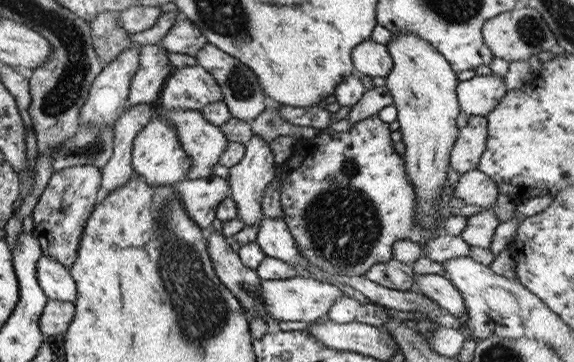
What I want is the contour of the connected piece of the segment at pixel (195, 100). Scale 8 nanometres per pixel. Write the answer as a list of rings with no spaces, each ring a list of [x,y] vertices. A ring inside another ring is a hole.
[[[199,65],[173,68],[165,79],[156,105],[164,110],[197,110],[223,100],[215,79]]]

